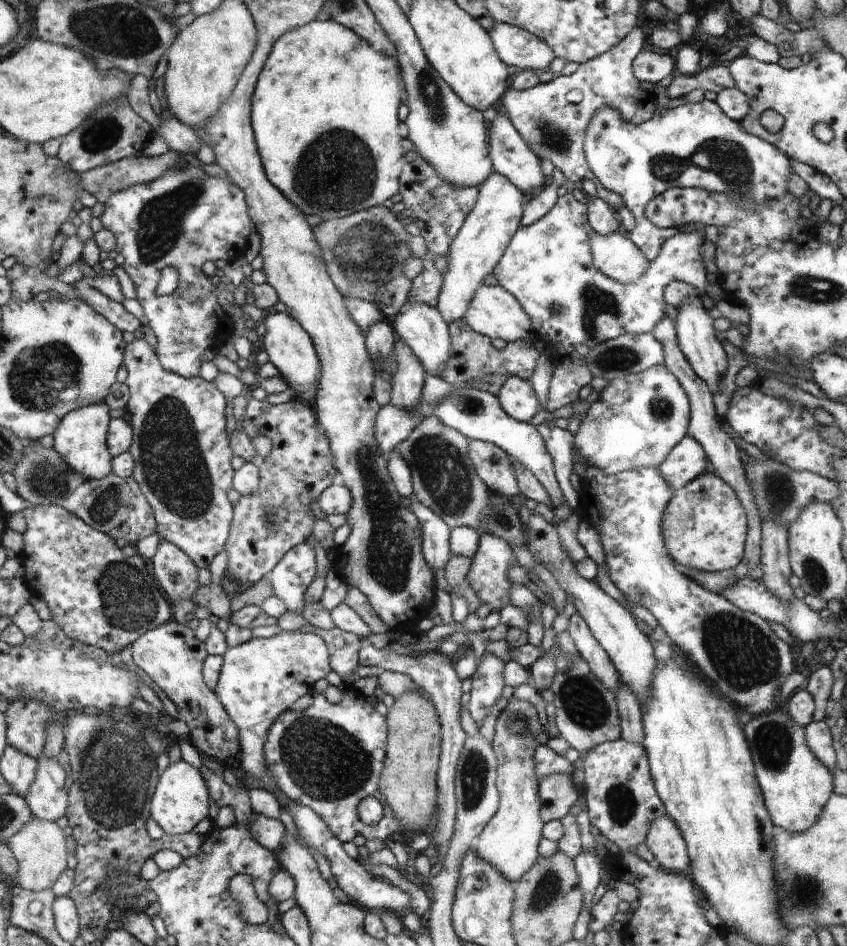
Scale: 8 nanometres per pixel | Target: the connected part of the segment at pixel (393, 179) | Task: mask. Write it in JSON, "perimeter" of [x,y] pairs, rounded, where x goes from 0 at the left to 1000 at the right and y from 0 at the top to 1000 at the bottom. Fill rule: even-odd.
{"perimeter":[[[373,20],[354,27],[349,32],[342,32],[326,44],[326,53],[321,54],[321,61],[316,61],[316,70],[312,70],[312,78],[306,78],[307,95],[302,95],[302,116],[296,116],[296,129],[302,129],[302,150],[307,150],[307,163],[312,163],[312,175],[316,175],[316,188],[321,197],[335,204],[335,207],[361,226],[371,226],[380,233],[390,233],[410,229],[412,226],[451,216],[460,207],[470,203],[470,186],[472,186],[472,169],[475,169],[475,144],[470,140],[472,125],[470,114],[475,110],[475,85],[472,85],[472,72],[465,61],[451,57],[433,43],[425,40],[418,32],[394,23],[392,20]]]}

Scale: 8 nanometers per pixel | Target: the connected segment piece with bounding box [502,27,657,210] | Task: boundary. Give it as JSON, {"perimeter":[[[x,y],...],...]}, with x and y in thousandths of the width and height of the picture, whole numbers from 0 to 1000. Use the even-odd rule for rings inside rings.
{"perimeter":[[[751,29],[718,55],[684,68],[680,76],[659,80],[646,88],[635,88],[630,93],[600,93],[593,108],[602,129],[636,168],[649,169],[669,190],[682,196],[692,189],[699,190],[706,207],[726,222],[736,218],[736,209],[718,201],[694,175],[688,156],[689,146],[693,145],[694,129],[699,127],[704,116],[713,112],[727,114],[737,127],[753,133],[771,124],[770,121],[776,115],[773,98],[758,95],[753,89],[754,84],[747,78],[750,61],[758,55],[763,43],[764,38]]]}

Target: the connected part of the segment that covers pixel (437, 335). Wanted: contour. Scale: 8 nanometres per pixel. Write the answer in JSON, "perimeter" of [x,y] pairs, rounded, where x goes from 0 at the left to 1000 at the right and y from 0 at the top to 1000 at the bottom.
{"perimeter":[[[479,316],[472,330],[464,335],[462,342],[469,358],[477,359],[482,364],[482,368],[494,376],[503,395],[518,399],[524,385],[532,377],[532,354],[531,345],[516,325],[491,321],[491,319],[484,319]]]}

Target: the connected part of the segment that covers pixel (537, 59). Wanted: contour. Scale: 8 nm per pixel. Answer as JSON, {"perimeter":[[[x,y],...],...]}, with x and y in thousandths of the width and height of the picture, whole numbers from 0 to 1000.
{"perimeter":[[[586,23],[575,34],[584,47],[586,57],[608,74],[647,74],[655,64],[652,51],[627,33]]]}

